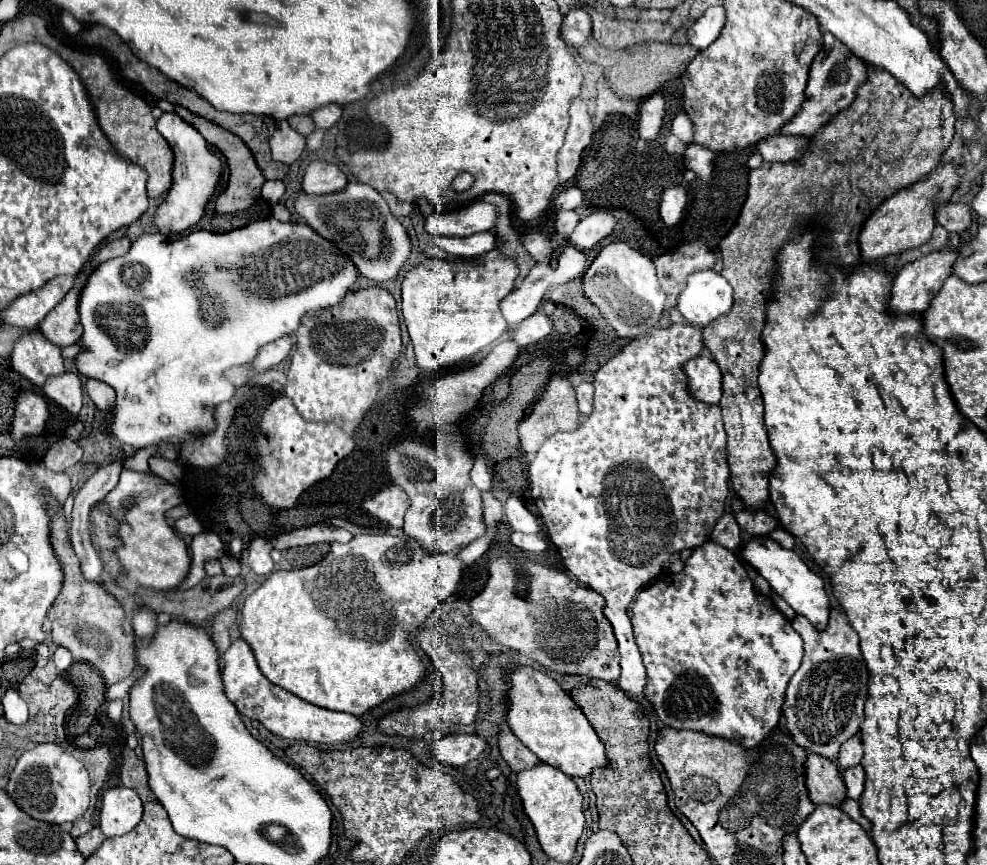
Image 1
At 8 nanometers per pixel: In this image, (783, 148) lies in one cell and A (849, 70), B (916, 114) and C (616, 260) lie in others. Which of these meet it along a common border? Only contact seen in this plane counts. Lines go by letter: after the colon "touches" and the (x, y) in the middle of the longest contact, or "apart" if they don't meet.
A: touches (791, 135)
B: touches (790, 160)
C: apart

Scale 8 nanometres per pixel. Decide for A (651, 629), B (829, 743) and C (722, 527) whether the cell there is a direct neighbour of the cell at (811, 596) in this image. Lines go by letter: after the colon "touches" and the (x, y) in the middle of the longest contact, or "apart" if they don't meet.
A: touches (739, 559)
B: touches (813, 624)
C: touches (740, 545)

